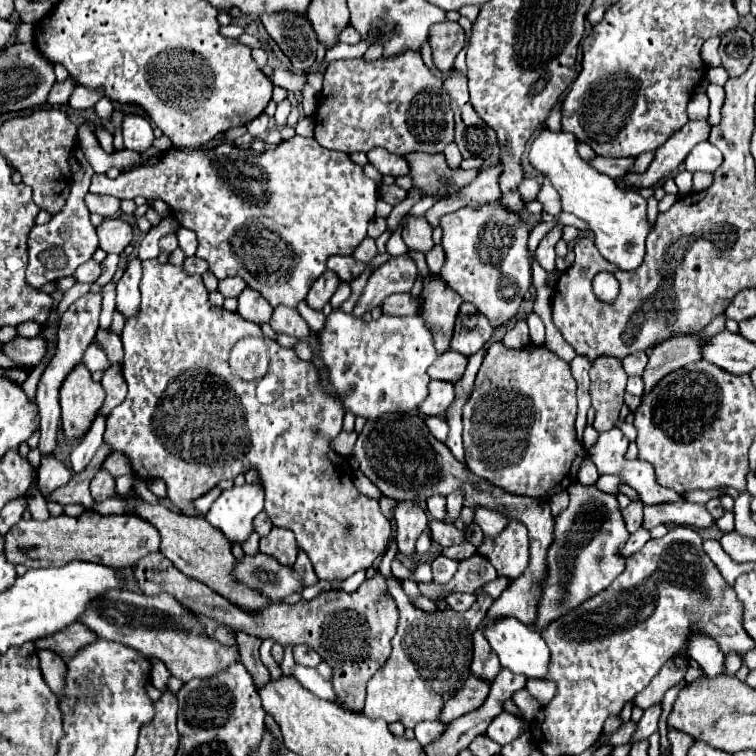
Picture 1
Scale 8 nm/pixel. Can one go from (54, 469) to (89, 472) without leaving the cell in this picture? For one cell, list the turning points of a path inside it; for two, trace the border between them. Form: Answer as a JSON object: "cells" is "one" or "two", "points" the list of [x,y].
{"cells":"two","points":[[45,495],[51,494],[54,490],[57,490],[58,488],[65,486],[72,479],[73,473]]}

